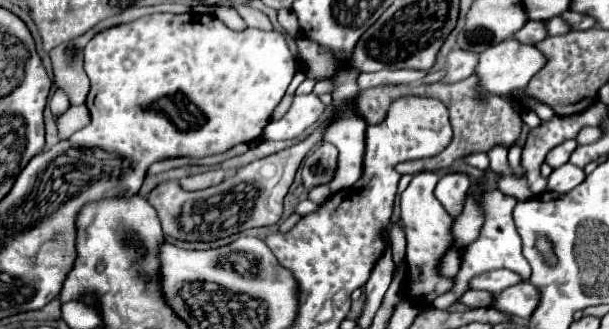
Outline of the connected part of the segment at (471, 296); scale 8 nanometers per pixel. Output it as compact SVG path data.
M467 290L459 302L469 306L469 308L481 308L481 306L491 306L491 298L493 294L491 292L483 292L483 290Z

